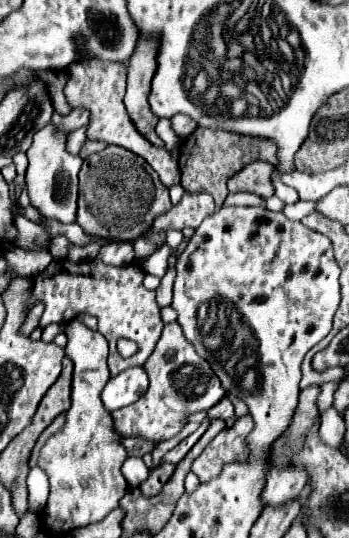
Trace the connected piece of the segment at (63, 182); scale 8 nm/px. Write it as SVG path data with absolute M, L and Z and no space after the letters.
M56 125L42 127L28 149L28 171L26 171L26 187L30 193L30 203L40 209L42 215L58 219L62 223L74 223L76 219L76 199L78 199L78 171L82 167L82 159L66 149L68 133L56 129Z

